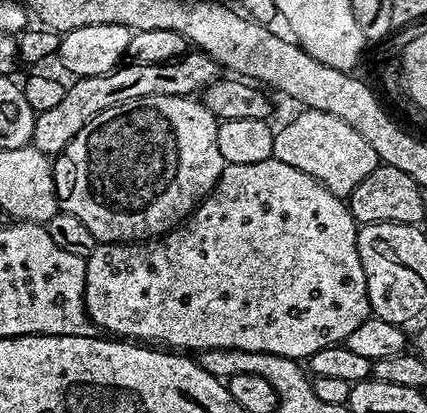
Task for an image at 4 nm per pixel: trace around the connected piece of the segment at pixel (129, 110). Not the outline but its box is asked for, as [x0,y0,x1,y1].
[52,95,225,243]

